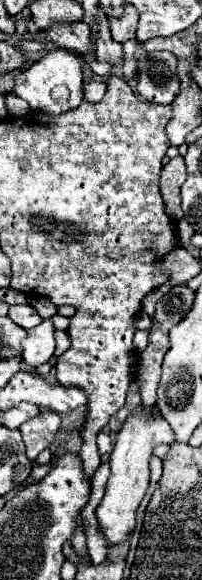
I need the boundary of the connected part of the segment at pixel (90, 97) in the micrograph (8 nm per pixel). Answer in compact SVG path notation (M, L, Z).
M84 82L82 84L82 98L88 102L102 100L104 92L106 92L106 84L102 84L102 82Z

